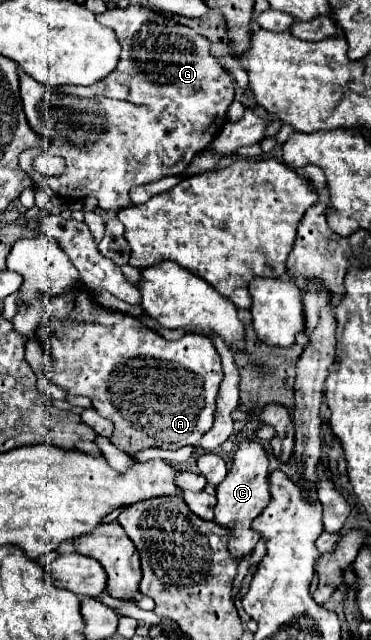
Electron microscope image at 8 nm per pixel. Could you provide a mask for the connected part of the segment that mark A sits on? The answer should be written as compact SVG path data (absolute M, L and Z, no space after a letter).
M72 289L56 299L50 299L48 305L46 305L46 311L50 315L50 319L38 329L38 337L46 343L48 351L50 351L50 367L52 367L52 381L62 387L64 391L68 391L70 395L84 395L92 401L92 407L106 419L110 419L114 423L114 433L110 437L110 441L122 449L122 451L142 451L142 449L148 449L148 447L160 447L160 449L180 449L184 445L190 445L190 447L198 447L202 435L206 431L212 429L212 423L214 423L214 413L216 413L216 395L218 395L218 385L222 381L222 363L220 363L220 355L218 351L214 349L212 345L212 339L206 337L206 335L198 335L198 333L186 333L184 337L180 337L178 341L166 341L164 337L160 337L156 331L152 329L146 329L136 317L132 315L126 315L126 313L112 313L108 309L102 309L98 307L92 299L90 299L90 293L84 291L84 289Z

